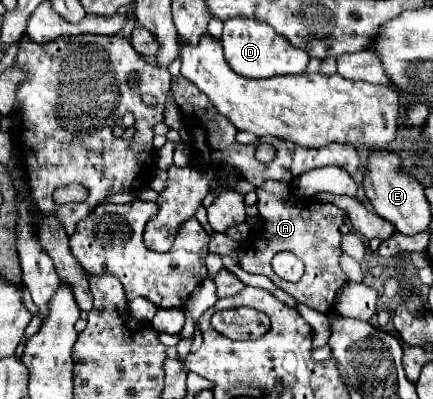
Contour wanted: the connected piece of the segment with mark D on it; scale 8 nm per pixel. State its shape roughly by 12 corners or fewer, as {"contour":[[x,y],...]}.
{"contour":[[228,19],[226,63],[248,79],[298,75],[310,59],[256,19]]}

